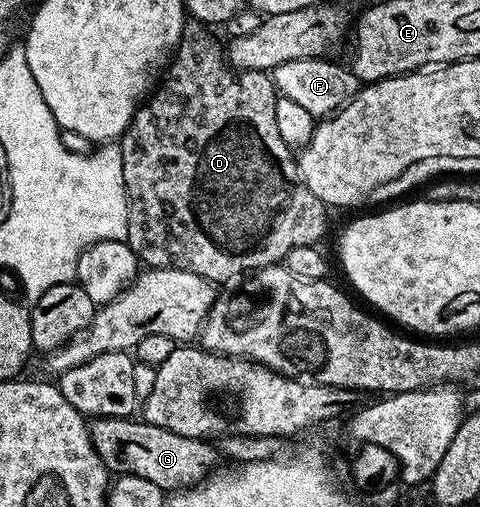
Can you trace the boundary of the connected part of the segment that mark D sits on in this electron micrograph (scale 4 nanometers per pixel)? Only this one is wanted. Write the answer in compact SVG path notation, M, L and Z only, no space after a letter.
M191 19L184 24L183 37L179 40L179 45L175 48L175 55L171 58L166 70L165 76L162 78L161 84L140 104L135 110L133 119L129 123L129 127L123 132L119 150L123 156L123 182L127 188L127 239L126 242L131 246L131 250L138 255L140 262L144 266L154 267L156 269L184 269L185 271L193 271L193 275L201 275L205 279L209 279L213 283L226 283L234 278L242 277L248 271L256 269L264 269L266 265L278 265L286 258L290 249L295 249L299 245L320 244L319 240L327 233L327 213L328 206L324 205L321 199L317 199L317 195L313 195L313 191L309 191L309 187L303 181L303 176L299 173L299 163L296 154L293 152L292 146L285 143L285 139L281 139L281 131L277 131L277 115L275 114L275 98L277 90L270 72L262 73L261 71L249 71L248 69L233 69L227 64L224 46L219 45L219 41L214 37L212 30L208 26L200 24L198 21Z

